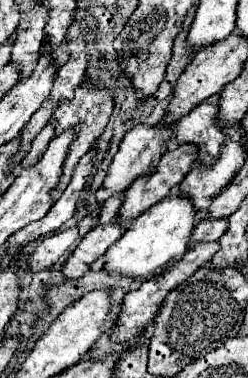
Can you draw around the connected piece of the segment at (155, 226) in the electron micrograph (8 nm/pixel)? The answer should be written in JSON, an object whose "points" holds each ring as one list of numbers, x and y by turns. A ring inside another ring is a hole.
{"points":[[187,195,165,197,161,203,155,203,153,207,149,207,149,211,133,219,125,235,107,249,103,267,111,273,131,275,137,279,139,277,151,279,153,275,163,273,169,263,179,261,189,249,189,239,195,229,195,219,197,219,197,209]]}

